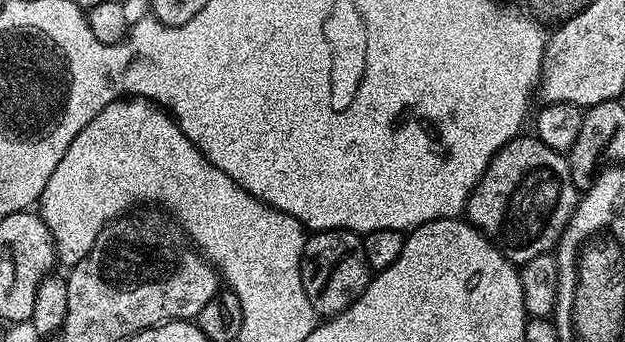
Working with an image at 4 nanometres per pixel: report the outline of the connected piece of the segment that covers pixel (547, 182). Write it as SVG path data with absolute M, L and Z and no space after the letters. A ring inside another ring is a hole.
M517 136L510 139L490 160L486 172L468 196L466 207L467 221L471 222L481 234L484 234L505 254L513 264L523 264L534 260L534 256L555 251L562 232L576 211L578 191L568 159L561 151L542 144L535 136Z

